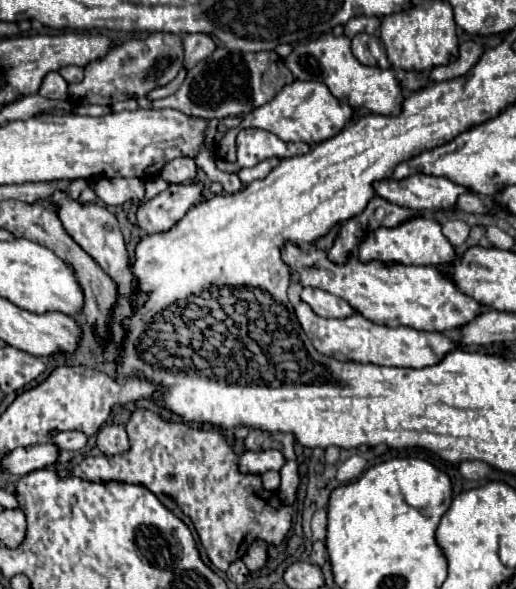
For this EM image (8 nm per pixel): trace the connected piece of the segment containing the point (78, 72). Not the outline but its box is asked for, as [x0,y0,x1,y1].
[58,66,84,84]

